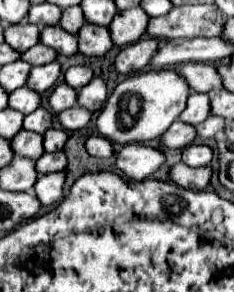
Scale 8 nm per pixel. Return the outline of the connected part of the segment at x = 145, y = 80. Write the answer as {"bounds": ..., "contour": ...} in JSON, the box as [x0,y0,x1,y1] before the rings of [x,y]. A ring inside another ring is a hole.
{"bounds":[97,70,189,144],"contour":[[[177,70],[139,72],[117,84],[113,94],[97,116],[97,130],[113,144],[143,144],[157,140],[183,112],[189,96],[189,86]],[[119,138],[119,140],[113,140]]]}

